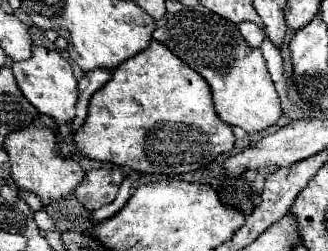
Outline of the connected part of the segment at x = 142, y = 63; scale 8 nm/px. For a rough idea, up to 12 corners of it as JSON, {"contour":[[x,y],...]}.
{"contour":[[156,40],[92,96],[80,154],[184,174],[230,152],[206,80]]}

